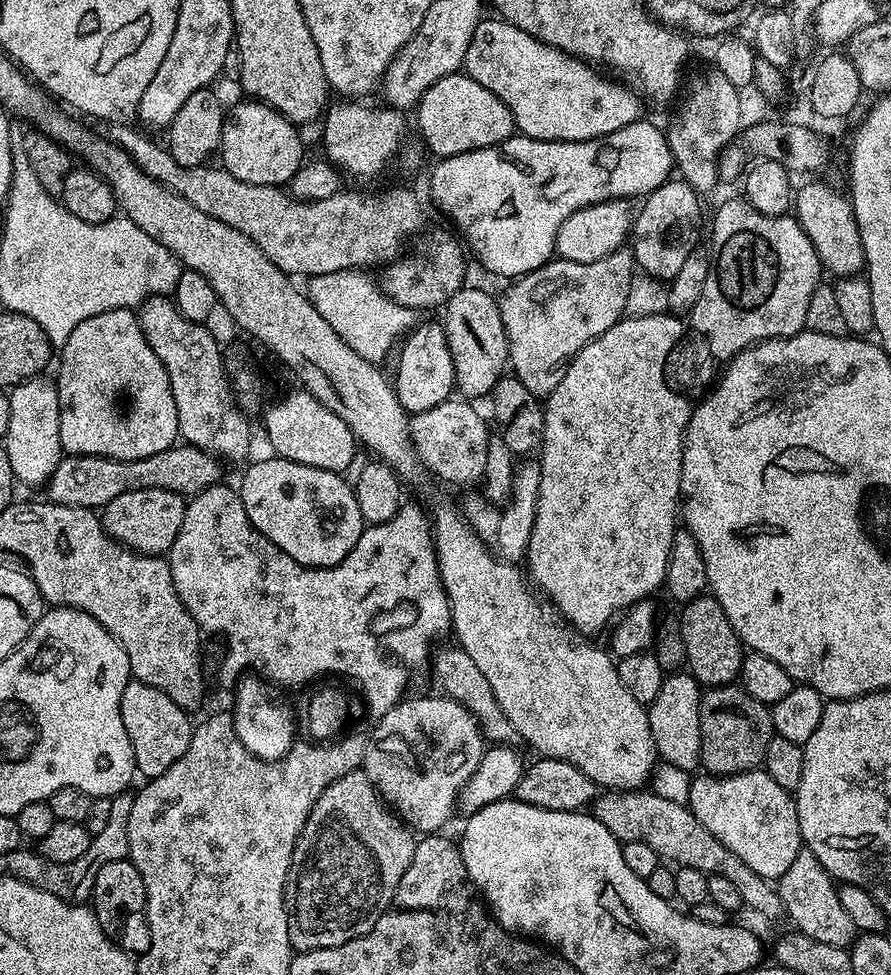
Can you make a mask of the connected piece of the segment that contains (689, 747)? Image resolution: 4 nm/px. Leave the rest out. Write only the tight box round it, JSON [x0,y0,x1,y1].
[647,670,702,774]

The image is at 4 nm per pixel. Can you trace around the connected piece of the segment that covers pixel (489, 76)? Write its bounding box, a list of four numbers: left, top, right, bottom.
[463,18,642,140]

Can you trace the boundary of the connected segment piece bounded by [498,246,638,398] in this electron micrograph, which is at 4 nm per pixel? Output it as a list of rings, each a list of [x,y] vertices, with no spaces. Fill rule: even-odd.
[[[625,246],[611,252],[606,258],[598,258],[598,262],[570,262],[553,258],[533,272],[513,279],[512,288],[499,297],[502,326],[506,326],[508,339],[508,363],[511,371],[538,398],[546,398],[556,389],[558,382],[564,377],[564,367],[572,357],[576,356],[594,338],[606,334],[610,326],[626,316],[626,297],[630,295],[630,282],[637,275],[638,265],[631,247]]]

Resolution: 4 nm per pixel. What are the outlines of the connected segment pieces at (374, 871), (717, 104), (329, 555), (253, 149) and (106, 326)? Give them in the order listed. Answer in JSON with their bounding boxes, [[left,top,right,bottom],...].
[[284,770,417,952],[666,70,744,194],[238,459,366,568],[218,98,306,185],[54,308,178,460]]

